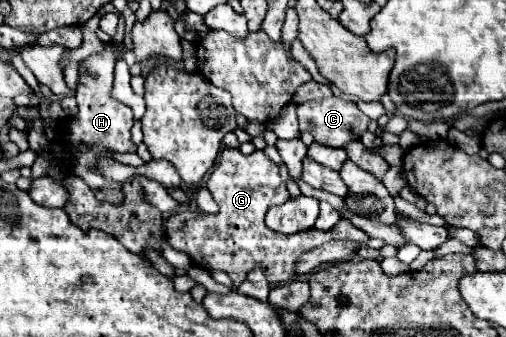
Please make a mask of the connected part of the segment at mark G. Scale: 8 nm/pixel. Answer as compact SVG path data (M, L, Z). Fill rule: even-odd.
M224 149L216 169L210 173L210 193L218 203L220 211L216 215L204 211L190 211L190 207L182 207L180 213L170 215L166 223L166 241L190 259L212 271L224 269L230 273L234 285L238 287L246 273L254 267L264 269L268 281L272 285L288 283L296 277L298 257L330 239L350 239L358 243L366 243L368 235L348 223L348 219L340 219L332 231L298 231L296 235L280 235L264 225L264 213L270 205L280 205L288 197L286 183L280 179L278 167L264 155L264 151L254 151L252 155L242 155L238 149ZM248 159L250 159L250 177L248 177Z

